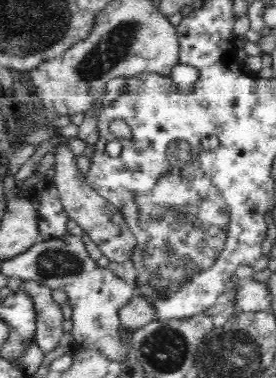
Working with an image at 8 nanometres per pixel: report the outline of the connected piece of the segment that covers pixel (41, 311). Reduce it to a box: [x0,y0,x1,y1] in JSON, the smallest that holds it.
[20,281,65,354]

